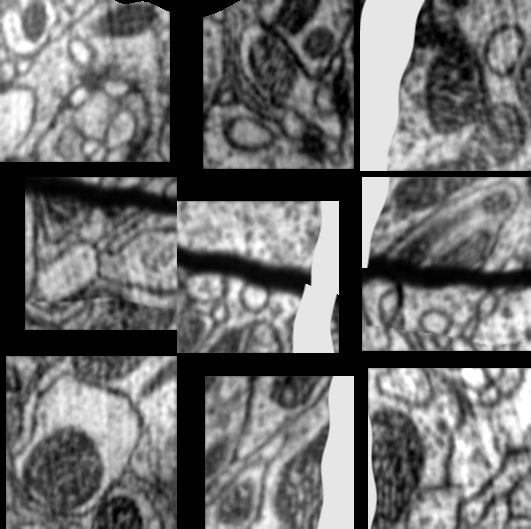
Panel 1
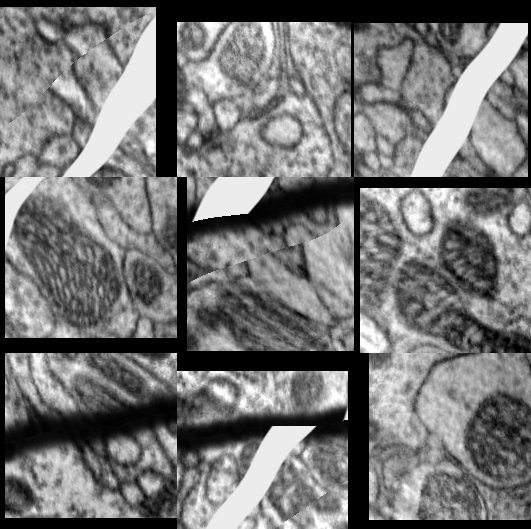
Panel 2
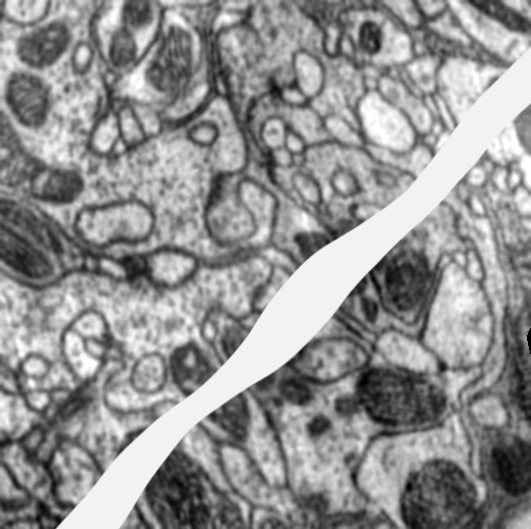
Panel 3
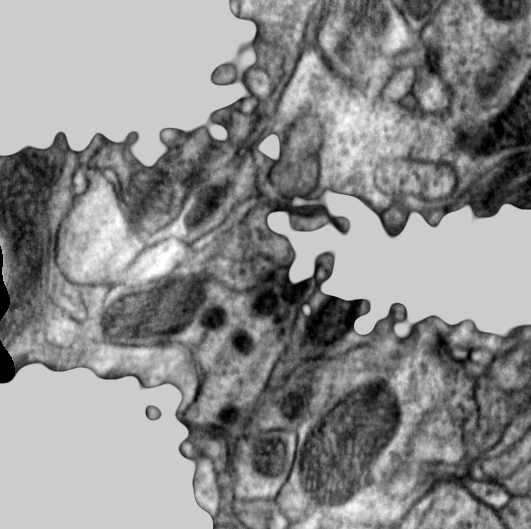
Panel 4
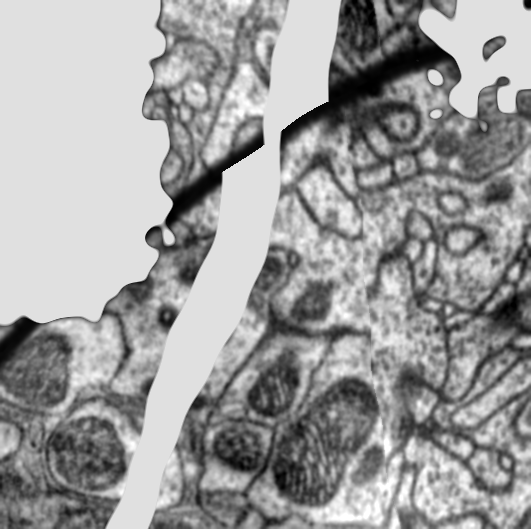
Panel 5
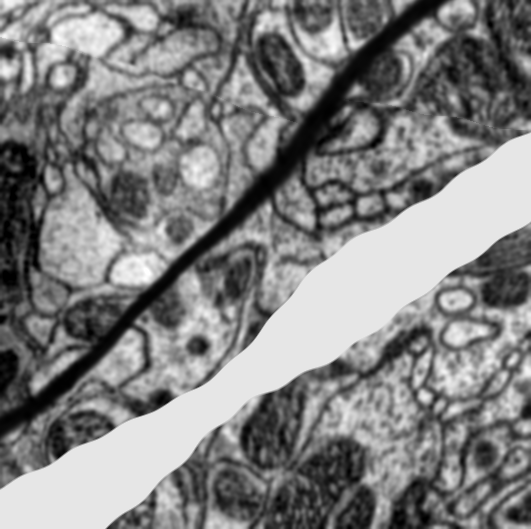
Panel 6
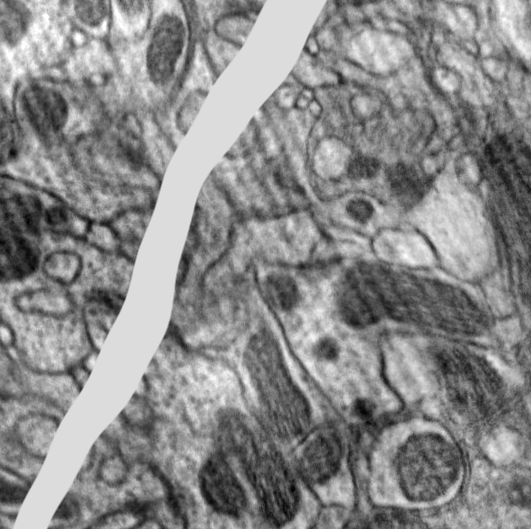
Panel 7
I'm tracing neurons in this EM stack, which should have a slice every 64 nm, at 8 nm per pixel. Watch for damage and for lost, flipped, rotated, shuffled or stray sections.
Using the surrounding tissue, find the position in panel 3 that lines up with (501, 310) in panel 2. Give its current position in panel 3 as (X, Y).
(54, 145)

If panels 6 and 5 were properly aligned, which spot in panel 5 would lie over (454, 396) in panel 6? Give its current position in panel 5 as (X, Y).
(460, 307)

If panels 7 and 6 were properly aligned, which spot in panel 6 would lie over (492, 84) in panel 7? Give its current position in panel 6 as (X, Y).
(18, 84)

